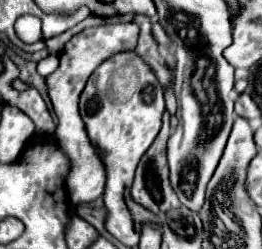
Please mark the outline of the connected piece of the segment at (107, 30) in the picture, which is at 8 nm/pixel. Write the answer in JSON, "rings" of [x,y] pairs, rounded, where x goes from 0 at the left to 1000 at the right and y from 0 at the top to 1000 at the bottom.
{"rings":[[[447,84],[447,92],[347,108],[347,116],[302,133],[294,149],[279,149],[271,165],[248,173],[240,205],[225,213],[218,285],[202,285],[179,309],[187,390],[195,390],[195,414],[202,414],[202,446],[218,462],[210,566],[218,566],[218,590],[263,639],[263,695],[256,695],[256,727],[248,727],[248,767],[256,767],[256,791],[263,791],[271,823],[363,807],[370,791],[393,783],[393,759],[401,759],[393,663],[378,647],[378,622],[363,614],[363,590],[347,582],[347,566],[332,550],[324,502],[317,502],[309,462],[302,462],[302,430],[294,430],[302,382],[309,382],[340,301],[370,277],[370,261],[393,253],[401,237],[416,237],[424,221],[515,197],[523,149],[531,149],[531,108],[515,92]]]}

